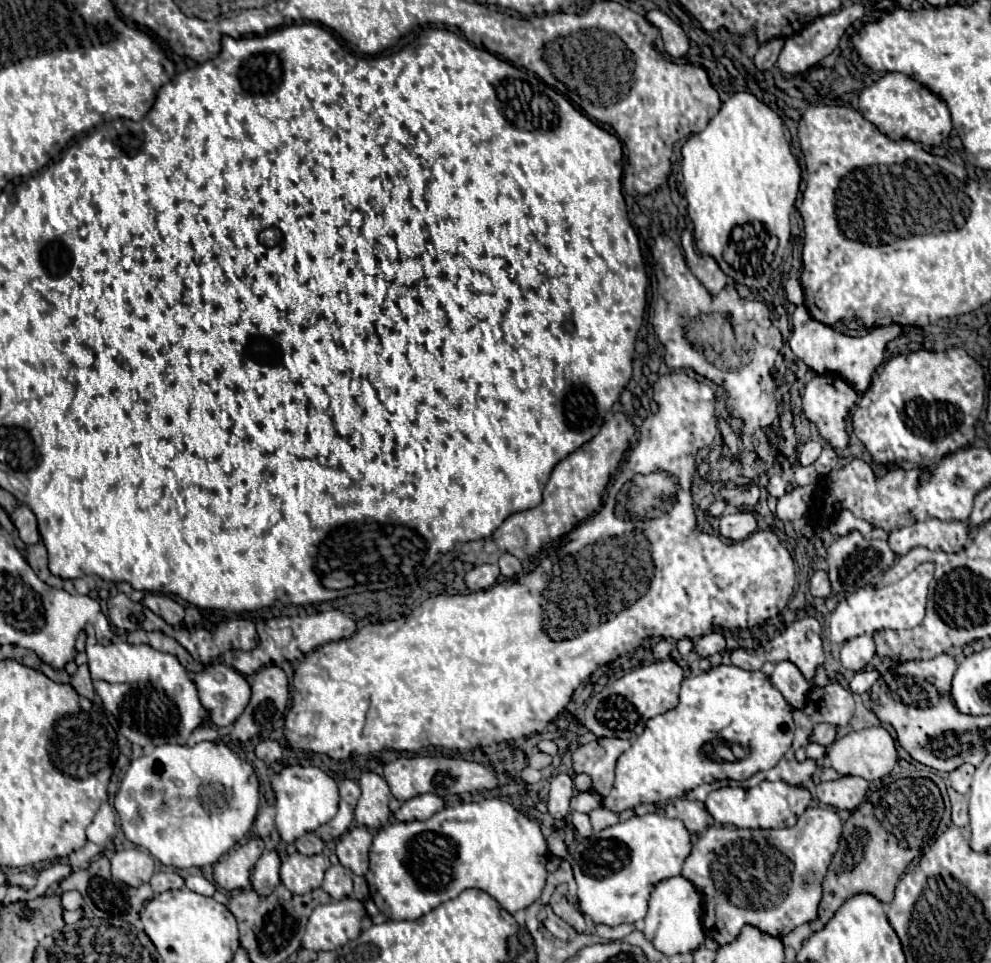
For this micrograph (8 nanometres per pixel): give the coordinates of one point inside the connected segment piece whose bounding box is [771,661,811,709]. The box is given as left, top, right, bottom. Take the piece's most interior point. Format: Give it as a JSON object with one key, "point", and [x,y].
{"point":[793,686]}

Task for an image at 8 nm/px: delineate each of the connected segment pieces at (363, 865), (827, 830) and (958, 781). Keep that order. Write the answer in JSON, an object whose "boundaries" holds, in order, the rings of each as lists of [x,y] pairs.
{"boundaries":[[[[353,825],[337,841],[337,857],[341,865],[355,875],[365,875],[369,869],[369,847],[373,835],[363,825]]],[[[807,807],[797,823],[785,829],[707,827],[685,859],[681,873],[701,895],[705,935],[727,945],[749,923],[773,937],[785,937],[795,927],[815,919],[823,897],[821,883],[839,847],[841,825],[835,809]]],[[[961,765],[957,767],[955,771],[949,773],[949,781],[951,781],[951,787],[959,793],[967,793],[969,791],[969,785],[971,785],[971,777],[973,777],[973,767],[971,765]]]]}

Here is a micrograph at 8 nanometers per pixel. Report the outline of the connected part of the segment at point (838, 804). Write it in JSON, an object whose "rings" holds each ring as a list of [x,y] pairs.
{"rings":[[[839,777],[835,781],[817,785],[817,799],[835,809],[853,811],[865,801],[867,785],[869,783],[859,777]]]}

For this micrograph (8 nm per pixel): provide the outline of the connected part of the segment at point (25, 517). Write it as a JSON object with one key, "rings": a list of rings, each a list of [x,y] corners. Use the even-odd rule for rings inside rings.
{"rings":[[[19,505],[11,513],[11,521],[15,523],[15,527],[17,527],[19,537],[21,537],[23,543],[31,545],[31,543],[37,543],[41,539],[39,531],[37,531],[37,519],[35,519],[33,511],[27,505]]]}

